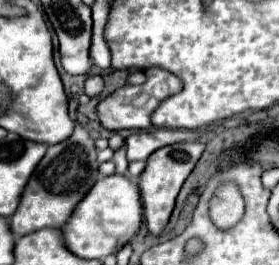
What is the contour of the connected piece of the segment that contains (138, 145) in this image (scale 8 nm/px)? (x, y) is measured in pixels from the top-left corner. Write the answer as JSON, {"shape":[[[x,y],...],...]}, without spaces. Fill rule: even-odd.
{"shape":[[[154,129],[154,131],[142,131],[134,133],[126,139],[126,157],[128,161],[146,161],[152,151],[174,145],[180,141],[196,141],[196,131],[170,131],[170,129]]]}

